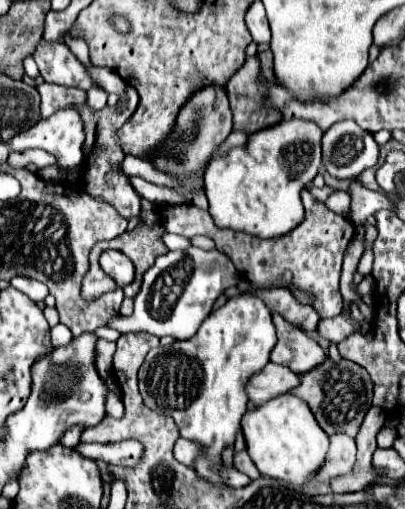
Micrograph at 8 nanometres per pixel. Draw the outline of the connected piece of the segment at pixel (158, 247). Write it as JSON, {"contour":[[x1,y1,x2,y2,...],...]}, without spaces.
{"contour":[[140,224,132,232,124,232,110,242,98,242,98,246,94,246,94,250,108,250,108,248,120,250,134,262,136,278,134,278,132,284,124,286,125,297,134,298,138,294,138,286,142,284,144,272,154,264,154,260,160,254,168,252,168,248,160,242,162,234,164,234,164,228,160,224,156,224,154,228,148,228,146,224]]}

